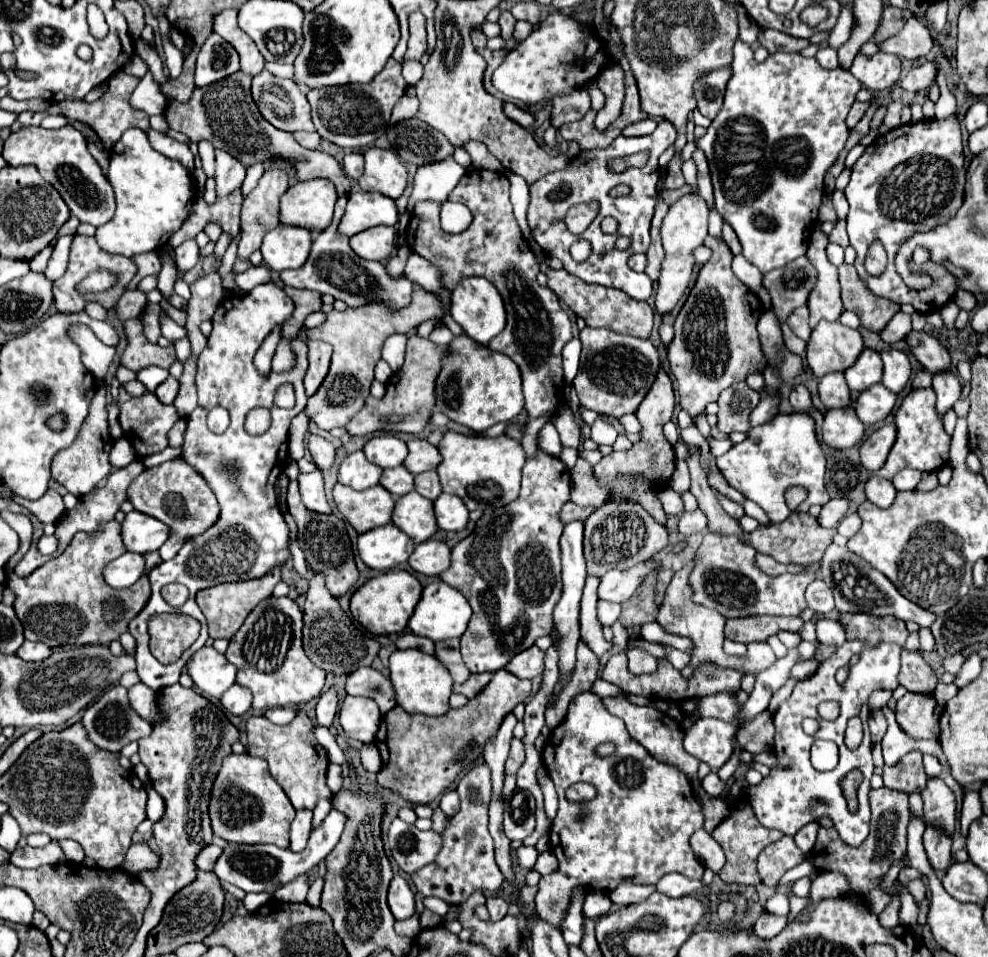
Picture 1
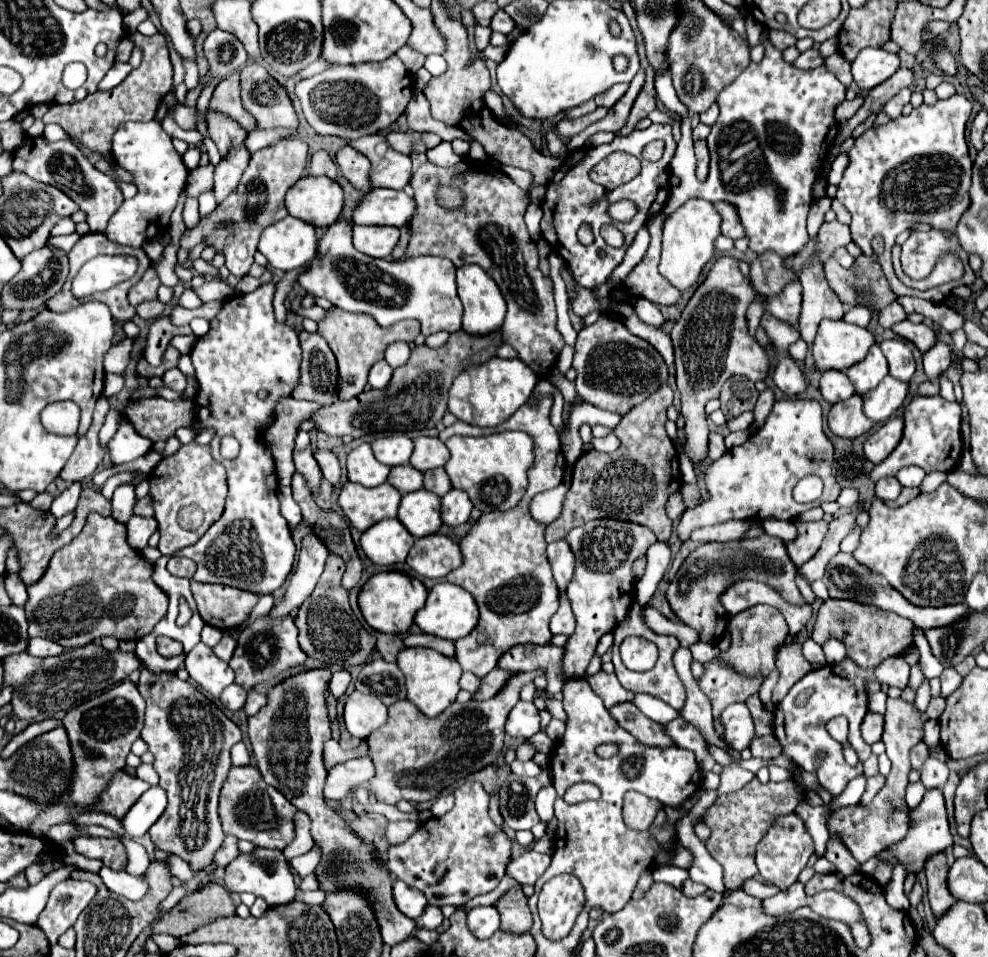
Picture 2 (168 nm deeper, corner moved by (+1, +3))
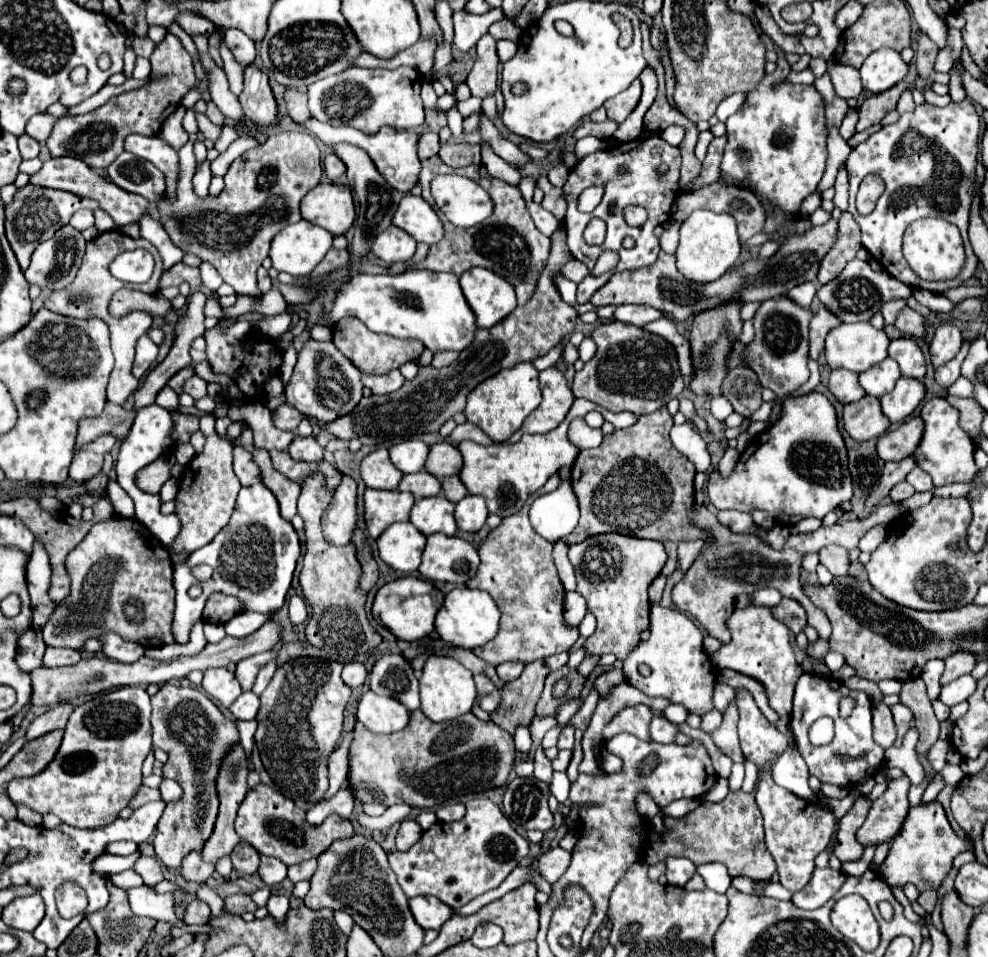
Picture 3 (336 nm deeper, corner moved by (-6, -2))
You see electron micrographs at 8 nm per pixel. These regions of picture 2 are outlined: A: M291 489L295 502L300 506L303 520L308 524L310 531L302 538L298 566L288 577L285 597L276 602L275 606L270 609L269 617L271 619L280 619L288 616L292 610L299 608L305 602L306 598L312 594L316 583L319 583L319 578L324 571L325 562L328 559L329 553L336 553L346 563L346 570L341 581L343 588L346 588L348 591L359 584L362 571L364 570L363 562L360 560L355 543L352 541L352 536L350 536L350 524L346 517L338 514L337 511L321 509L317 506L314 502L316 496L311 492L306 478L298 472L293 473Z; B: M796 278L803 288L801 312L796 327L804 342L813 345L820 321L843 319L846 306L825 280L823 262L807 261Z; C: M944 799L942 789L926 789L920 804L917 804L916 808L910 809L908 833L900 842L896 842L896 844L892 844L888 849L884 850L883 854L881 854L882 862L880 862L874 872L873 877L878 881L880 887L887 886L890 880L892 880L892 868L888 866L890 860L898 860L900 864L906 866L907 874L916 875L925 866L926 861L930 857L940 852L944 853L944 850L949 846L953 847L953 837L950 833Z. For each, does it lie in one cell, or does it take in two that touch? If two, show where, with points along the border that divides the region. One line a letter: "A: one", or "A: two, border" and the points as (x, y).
A: two, border (310, 531), (326, 545), (329, 552)
B: one
C: one

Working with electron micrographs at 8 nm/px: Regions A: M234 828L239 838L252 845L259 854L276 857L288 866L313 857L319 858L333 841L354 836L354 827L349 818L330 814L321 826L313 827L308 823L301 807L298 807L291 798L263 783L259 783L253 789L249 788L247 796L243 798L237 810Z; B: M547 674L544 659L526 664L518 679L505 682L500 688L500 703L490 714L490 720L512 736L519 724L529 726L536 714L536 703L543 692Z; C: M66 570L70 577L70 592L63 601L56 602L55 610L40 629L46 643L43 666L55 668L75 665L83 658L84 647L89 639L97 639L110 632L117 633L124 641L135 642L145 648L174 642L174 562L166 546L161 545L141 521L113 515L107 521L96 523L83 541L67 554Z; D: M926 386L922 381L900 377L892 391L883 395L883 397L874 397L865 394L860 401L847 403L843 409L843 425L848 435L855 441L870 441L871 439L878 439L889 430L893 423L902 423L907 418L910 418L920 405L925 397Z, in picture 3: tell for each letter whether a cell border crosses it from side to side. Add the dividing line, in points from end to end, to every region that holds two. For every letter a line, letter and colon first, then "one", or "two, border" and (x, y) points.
A: one
B: one
C: two, border (46, 646), (70, 647), (82, 652)
D: two, border (880, 398), (879, 404), (882, 413), (892, 423)

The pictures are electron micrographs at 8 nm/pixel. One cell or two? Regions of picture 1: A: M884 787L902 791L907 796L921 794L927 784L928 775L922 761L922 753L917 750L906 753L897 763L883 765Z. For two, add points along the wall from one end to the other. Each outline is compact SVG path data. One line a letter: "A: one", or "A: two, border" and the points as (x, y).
A: one

